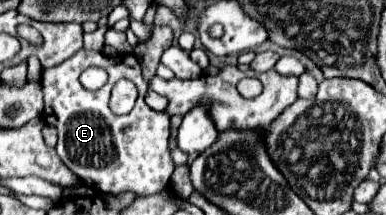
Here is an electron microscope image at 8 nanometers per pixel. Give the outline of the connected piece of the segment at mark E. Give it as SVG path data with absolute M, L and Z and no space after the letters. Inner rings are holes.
M79 51L79 53L71 55L67 61L63 61L61 65L45 69L43 77L41 77L41 85L43 85L43 95L45 95L45 111L43 111L45 123L55 127L59 133L59 141L55 147L57 155L77 177L81 177L83 183L87 183L93 189L109 189L111 193L131 191L137 197L149 197L149 195L161 193L169 185L169 177L173 173L173 161L171 161L169 147L167 147L169 115L153 111L143 101L143 97L147 93L147 83L141 77L141 65L135 55L117 53L115 57L103 57L103 53L97 53L97 51ZM91 65L103 67L109 75L107 83L97 91L89 91L79 83L79 75ZM119 79L129 79L139 89L139 99L135 103L135 109L129 115L121 115L121 117L113 115L109 109L109 95L111 95L113 85Z

